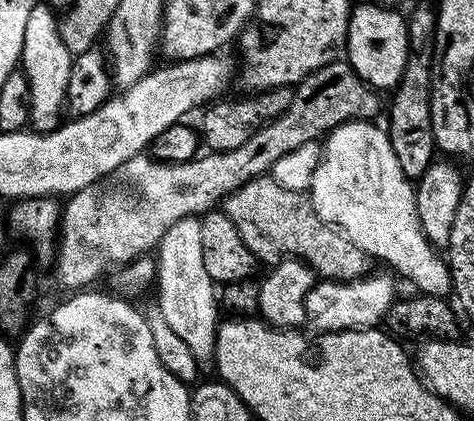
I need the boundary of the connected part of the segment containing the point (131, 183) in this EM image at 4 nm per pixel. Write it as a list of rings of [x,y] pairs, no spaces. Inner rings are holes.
[[[345,60],[332,61],[324,68],[312,72],[303,82],[293,87],[293,92],[290,107],[276,120],[261,126],[251,138],[240,144],[240,148],[206,152],[206,155],[203,153],[182,163],[159,161],[143,152],[120,164],[120,168],[108,172],[108,176],[104,176],[99,182],[88,184],[84,189],[69,195],[64,202],[60,241],[56,247],[59,284],[67,286],[67,291],[70,292],[93,287],[94,281],[104,277],[109,270],[117,271],[137,258],[149,255],[161,242],[164,232],[168,232],[168,228],[176,224],[176,220],[201,216],[221,207],[229,194],[236,192],[253,178],[263,177],[267,172],[273,171],[276,160],[280,160],[280,156],[288,156],[292,148],[318,142],[327,132],[346,122],[377,119],[377,114],[384,110],[384,102],[378,99],[381,98],[379,91],[368,85]]]

